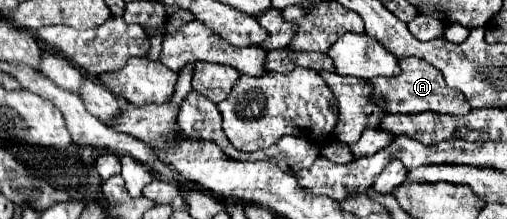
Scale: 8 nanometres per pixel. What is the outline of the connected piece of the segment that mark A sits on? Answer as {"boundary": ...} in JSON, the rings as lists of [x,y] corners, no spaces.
{"boundary":[[[401,57],[399,59],[401,73],[397,77],[379,77],[373,83],[373,101],[385,113],[449,113],[449,115],[465,115],[471,111],[465,95],[447,87],[441,71],[437,71],[431,63],[425,63],[419,57]]]}

